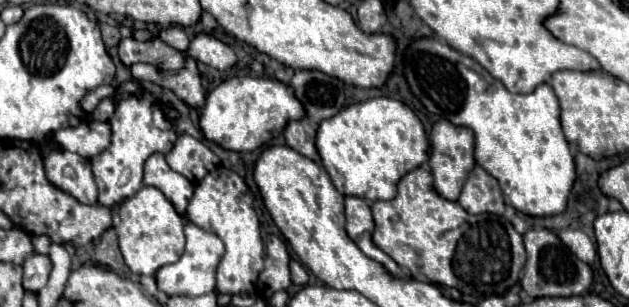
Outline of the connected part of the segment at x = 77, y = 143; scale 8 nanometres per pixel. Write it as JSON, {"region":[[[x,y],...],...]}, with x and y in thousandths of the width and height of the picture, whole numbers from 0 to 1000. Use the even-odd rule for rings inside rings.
{"region":[[[134,391],[127,410],[118,417],[99,417],[86,430],[86,463],[95,469],[95,482],[121,495],[134,515],[149,515],[162,489],[169,489],[175,469],[172,436],[178,436],[172,397],[156,391]]]}

